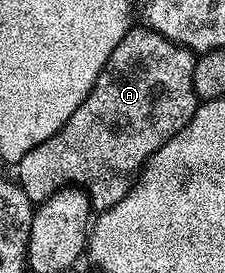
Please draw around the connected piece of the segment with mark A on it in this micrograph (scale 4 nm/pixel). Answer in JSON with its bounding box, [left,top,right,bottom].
[16,25,200,212]

